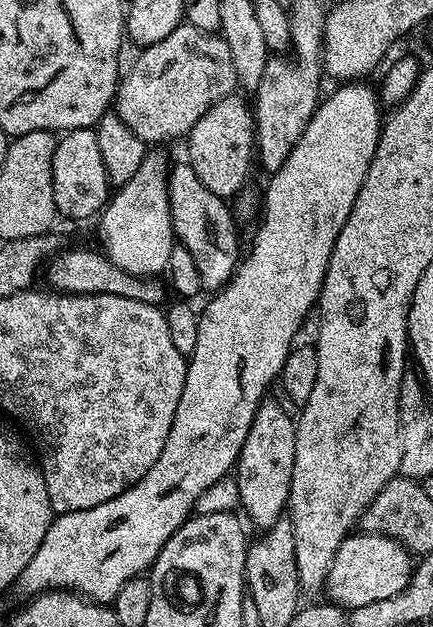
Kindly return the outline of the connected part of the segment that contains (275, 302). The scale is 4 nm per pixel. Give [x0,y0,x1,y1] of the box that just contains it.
[16,83,382,603]

